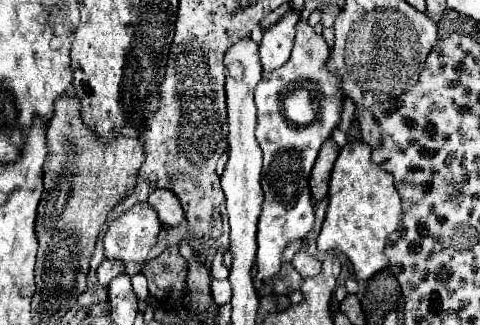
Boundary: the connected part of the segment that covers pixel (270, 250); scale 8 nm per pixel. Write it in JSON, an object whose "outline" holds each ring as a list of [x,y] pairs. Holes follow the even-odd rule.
{"outline":[[[306,20],[296,24],[296,38],[290,60],[272,72],[264,72],[262,80],[256,86],[256,108],[258,108],[258,126],[256,126],[256,140],[264,152],[264,166],[262,166],[262,214],[258,220],[258,252],[256,252],[256,276],[254,288],[256,294],[262,292],[264,284],[272,280],[284,262],[282,252],[292,240],[306,238],[306,234],[314,226],[314,204],[310,204],[310,188],[308,178],[314,166],[314,160],[330,136],[330,132],[340,122],[342,112],[342,94],[338,94],[338,78],[330,78],[326,70],[326,58],[330,56],[330,48],[320,34],[308,26]],[[294,90],[308,90],[312,100],[312,110],[316,118],[306,124],[298,126],[292,124],[282,108],[282,100]]]}

